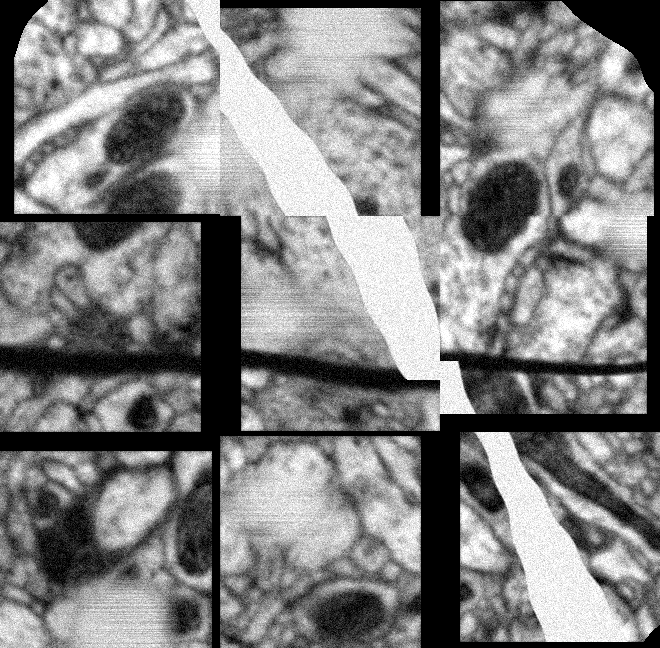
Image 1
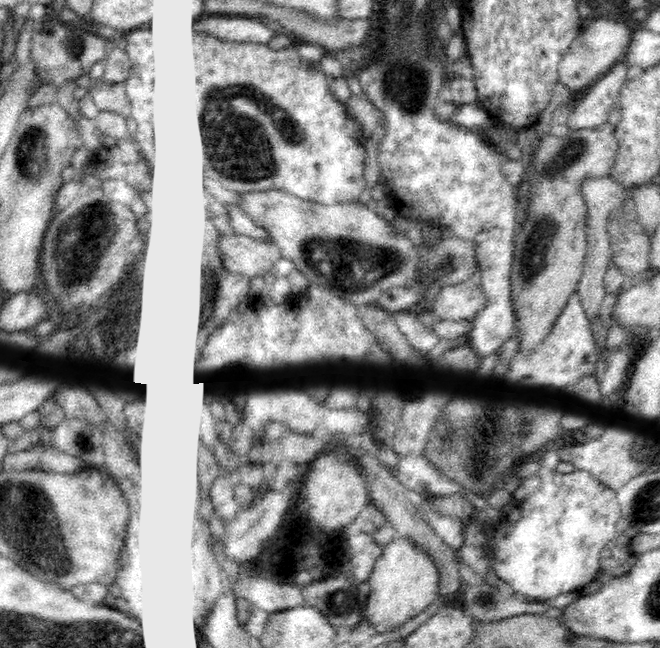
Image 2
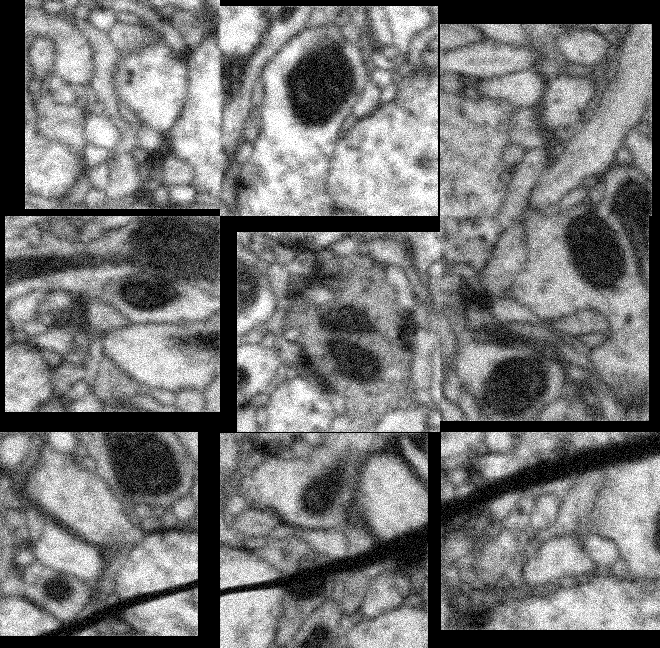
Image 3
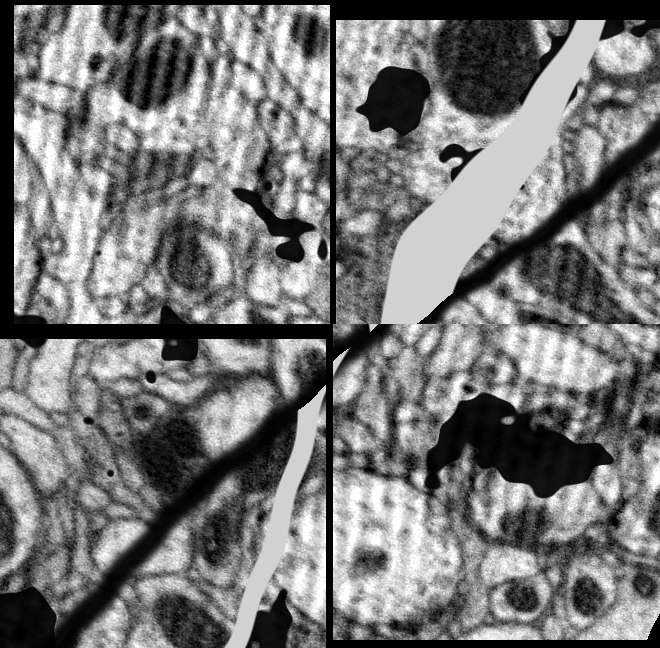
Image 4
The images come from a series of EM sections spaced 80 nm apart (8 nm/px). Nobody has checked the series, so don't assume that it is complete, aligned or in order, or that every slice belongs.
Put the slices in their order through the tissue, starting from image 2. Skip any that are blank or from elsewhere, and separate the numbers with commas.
2, 4, 1, 3

